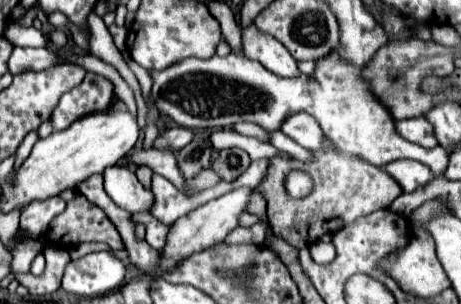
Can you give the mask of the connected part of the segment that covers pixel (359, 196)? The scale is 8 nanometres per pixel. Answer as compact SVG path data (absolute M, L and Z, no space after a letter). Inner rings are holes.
M323 149L315 155L313 163L301 163L297 159L281 159L273 157L267 179L257 187L265 199L267 199L267 215L269 225L275 233L279 233L287 243L295 245L297 249L315 243L325 233L335 233L355 221L357 217L369 215L377 209L385 209L391 205L395 197L401 195L399 183L383 173L379 167L367 165L365 161L359 161L359 157L343 155L341 151L335 153L335 149ZM291 171L305 171L311 181L313 189L307 197L295 199L289 197L285 189L285 179Z

